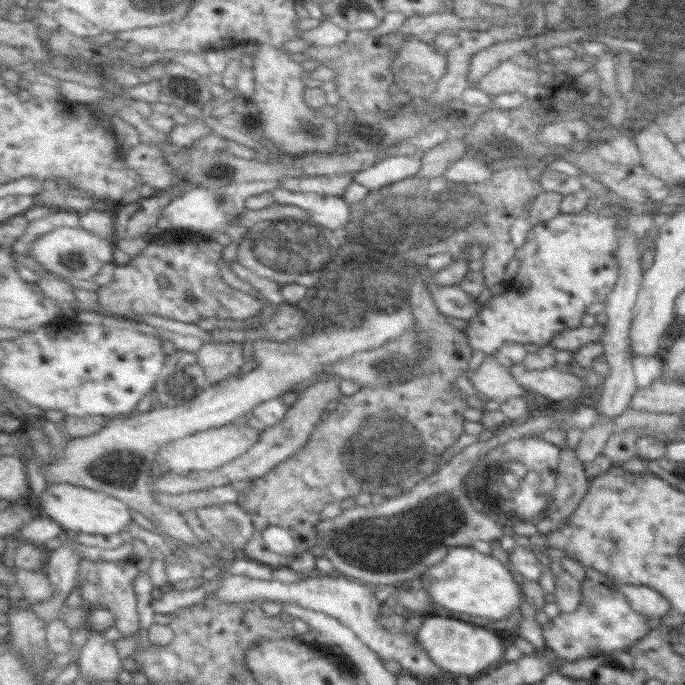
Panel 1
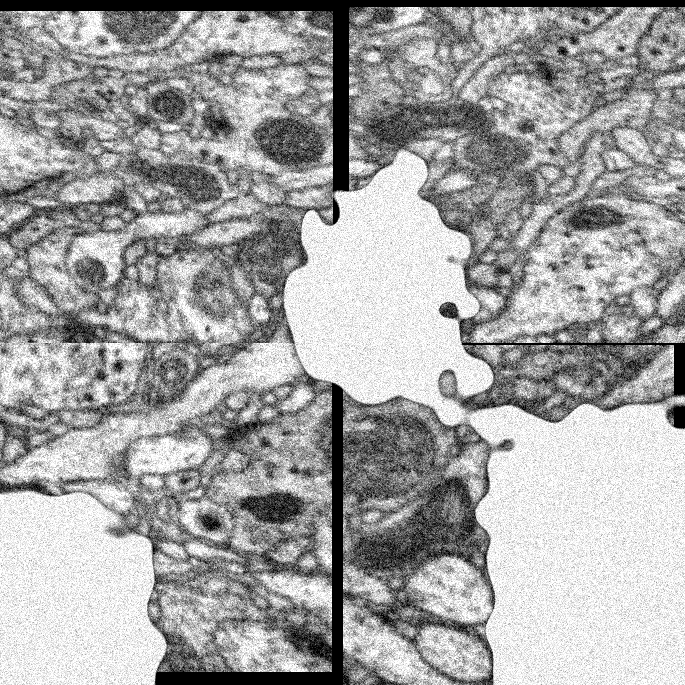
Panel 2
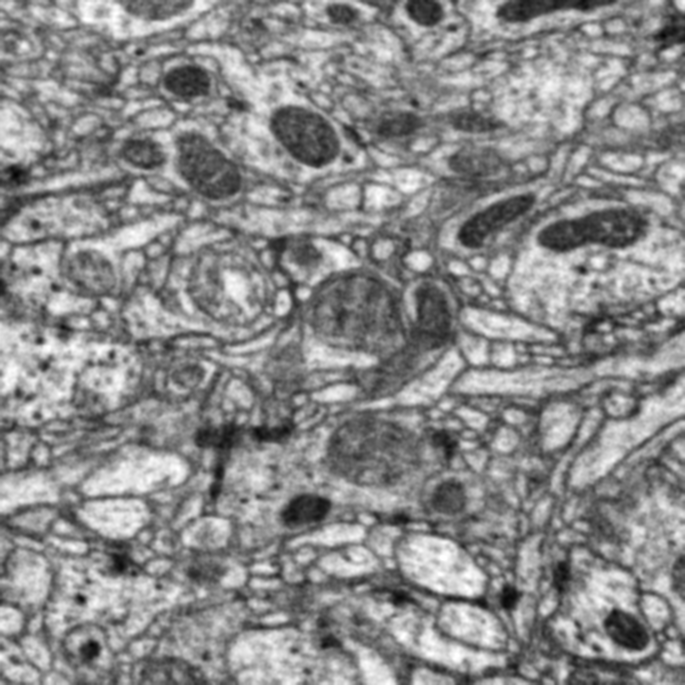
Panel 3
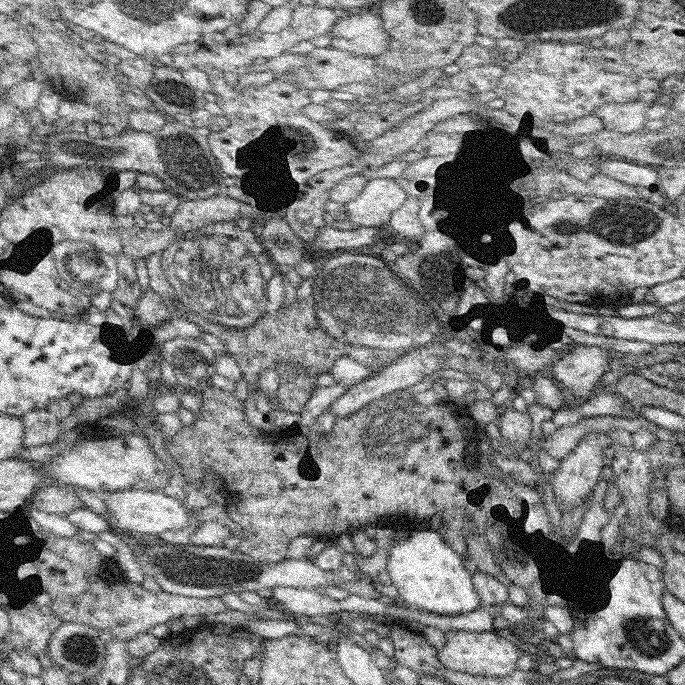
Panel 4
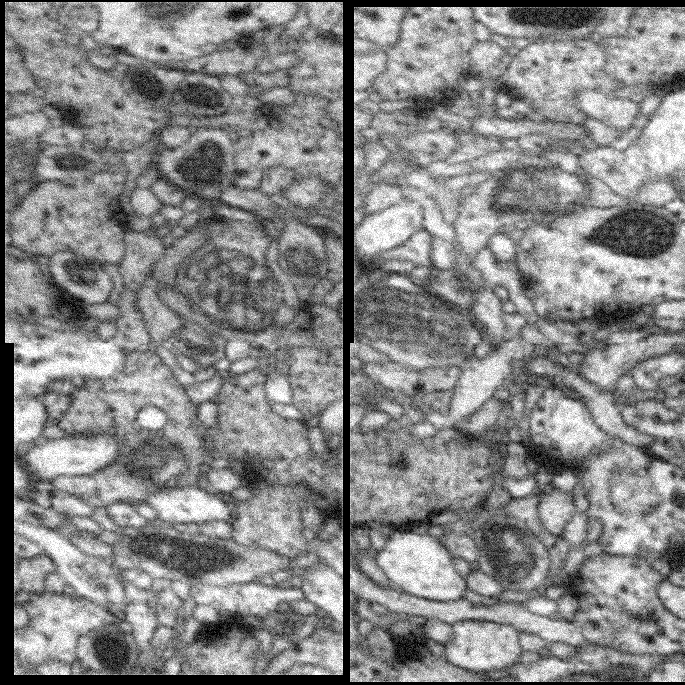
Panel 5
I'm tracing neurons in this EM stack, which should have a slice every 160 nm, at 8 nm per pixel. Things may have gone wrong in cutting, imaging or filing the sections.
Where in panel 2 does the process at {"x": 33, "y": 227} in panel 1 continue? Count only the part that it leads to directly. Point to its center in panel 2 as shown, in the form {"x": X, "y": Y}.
{"x": 49, "y": 260}

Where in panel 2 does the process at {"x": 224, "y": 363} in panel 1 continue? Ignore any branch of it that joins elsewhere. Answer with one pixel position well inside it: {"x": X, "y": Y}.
{"x": 189, "y": 284}

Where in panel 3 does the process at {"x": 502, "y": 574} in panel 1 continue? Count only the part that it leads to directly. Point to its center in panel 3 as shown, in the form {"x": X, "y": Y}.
{"x": 433, "y": 561}

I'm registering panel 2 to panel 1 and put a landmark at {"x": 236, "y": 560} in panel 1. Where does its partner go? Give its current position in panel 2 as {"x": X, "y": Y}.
{"x": 217, "y": 547}

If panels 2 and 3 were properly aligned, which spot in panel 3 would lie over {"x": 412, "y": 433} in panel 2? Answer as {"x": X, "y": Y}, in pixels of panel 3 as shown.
{"x": 399, "y": 435}

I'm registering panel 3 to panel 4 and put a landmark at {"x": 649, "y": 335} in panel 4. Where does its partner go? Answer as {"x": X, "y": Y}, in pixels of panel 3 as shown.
{"x": 651, "y": 356}

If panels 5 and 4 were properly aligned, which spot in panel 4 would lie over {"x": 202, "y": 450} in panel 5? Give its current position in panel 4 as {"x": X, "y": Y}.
{"x": 189, "y": 469}

